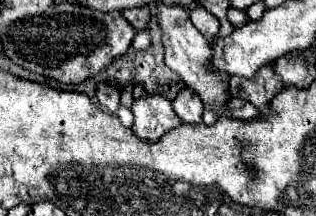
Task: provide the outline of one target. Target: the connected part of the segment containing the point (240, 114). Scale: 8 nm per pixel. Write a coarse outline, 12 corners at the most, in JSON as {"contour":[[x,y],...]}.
{"contour":[[237,97],[229,99],[233,117],[251,121],[261,117],[261,111]]}

